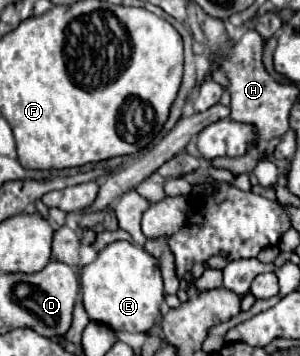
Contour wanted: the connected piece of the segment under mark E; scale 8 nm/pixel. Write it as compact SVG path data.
M113 242L97 258L81 268L81 296L87 316L115 332L149 332L163 302L163 282L157 260L131 242Z

